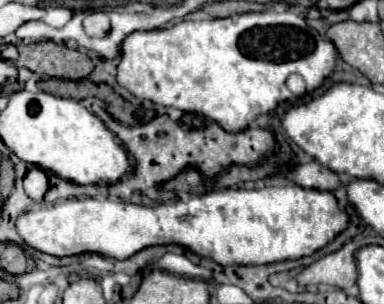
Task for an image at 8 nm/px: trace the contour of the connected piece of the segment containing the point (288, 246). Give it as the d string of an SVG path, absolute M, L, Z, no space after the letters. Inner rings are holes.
M285 185L285 187L263 187L263 189L213 187L206 192L210 193L195 195L189 201L177 201L175 205L159 203L155 207L145 207L135 203L125 205L109 199L99 201L93 197L67 199L51 207L41 207L37 211L23 213L17 219L17 231L29 247L55 257L99 253L113 259L129 259L137 251L151 245L181 245L201 257L213 259L219 265L267 265L275 261L313 255L317 249L325 247L337 233L341 233L349 225L347 213L337 207L337 199L329 191ZM181 215L185 215L183 221L179 219Z

